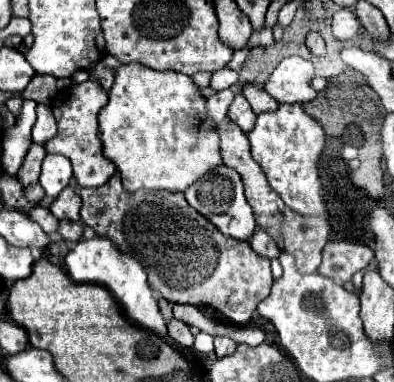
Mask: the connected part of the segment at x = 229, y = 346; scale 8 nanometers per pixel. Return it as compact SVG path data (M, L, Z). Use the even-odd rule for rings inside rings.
M214 337L214 353L216 357L224 357L224 355L232 355L232 351L236 351L236 343L228 337Z

